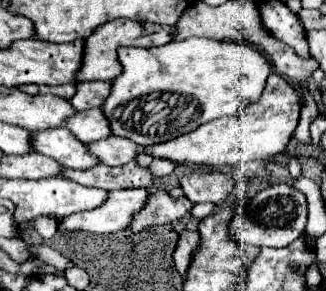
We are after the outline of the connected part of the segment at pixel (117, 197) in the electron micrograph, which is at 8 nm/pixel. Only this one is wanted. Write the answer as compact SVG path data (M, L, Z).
M133 188L133 190L111 190L107 194L107 200L97 206L95 210L85 210L79 214L71 214L61 220L59 232L91 232L91 234L111 234L127 228L127 222L131 222L131 214L147 202L147 190L145 188Z

